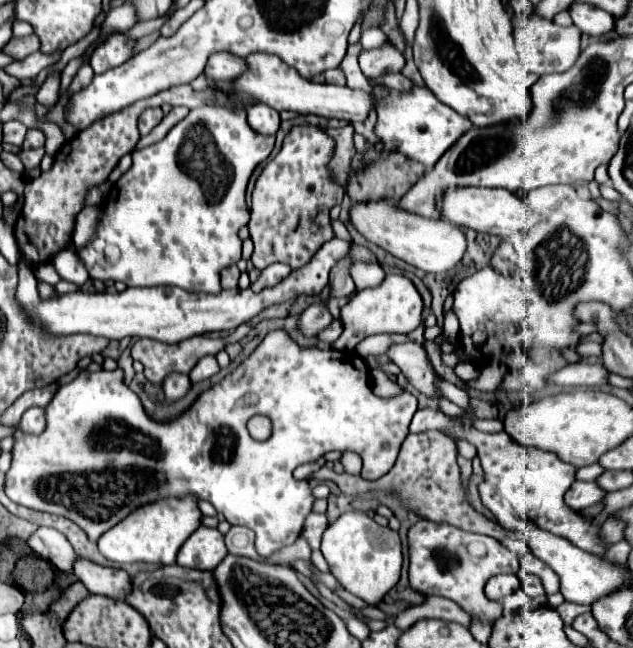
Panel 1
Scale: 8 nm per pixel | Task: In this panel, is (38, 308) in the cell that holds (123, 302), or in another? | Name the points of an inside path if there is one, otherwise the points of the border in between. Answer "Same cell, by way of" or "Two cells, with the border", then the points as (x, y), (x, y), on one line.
Same cell, by way of (68, 321)

